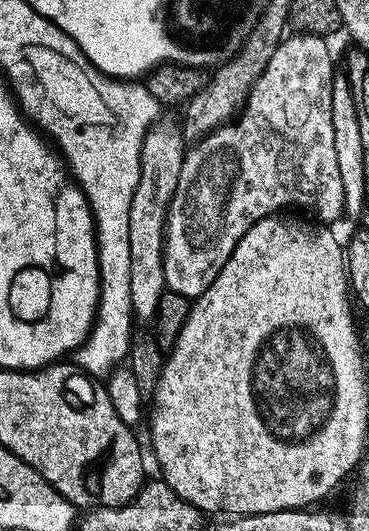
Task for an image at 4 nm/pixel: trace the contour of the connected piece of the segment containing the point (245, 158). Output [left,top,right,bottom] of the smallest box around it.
[163,34,345,298]

